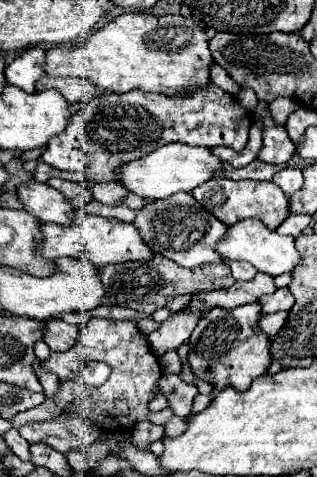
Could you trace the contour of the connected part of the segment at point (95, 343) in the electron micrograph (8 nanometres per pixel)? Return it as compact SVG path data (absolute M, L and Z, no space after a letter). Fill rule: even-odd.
M90 318L82 328L76 344L66 352L50 354L48 360L44 360L44 368L48 372L54 372L60 380L80 380L80 366L96 360L110 366L110 378L88 392L84 392L76 402L72 402L66 410L80 412L84 418L102 427L104 420L116 420L114 426L120 422L122 428L136 426L142 420L150 420L154 424L166 424L172 418L172 410L166 408L162 412L150 412L148 402L156 394L156 382L162 374L162 368L158 364L158 358L150 352L146 336L136 328L134 322L114 322L114 320L100 320Z

